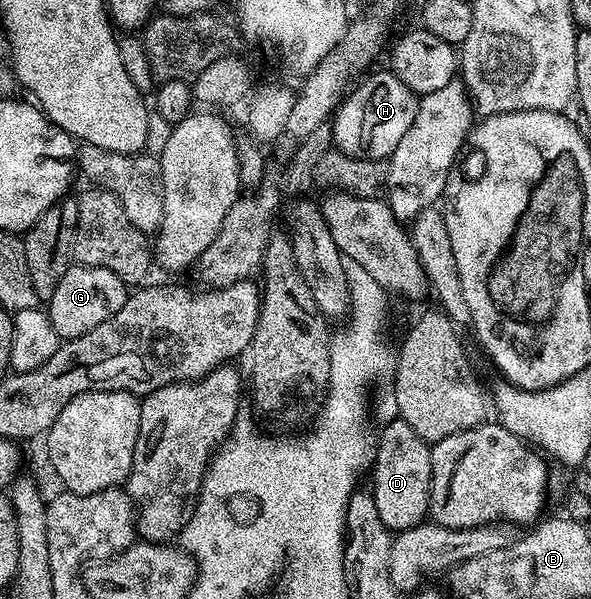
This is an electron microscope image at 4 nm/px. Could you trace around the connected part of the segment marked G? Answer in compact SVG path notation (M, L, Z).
M73 264L58 279L58 287L54 287L54 295L47 298L46 312L54 331L60 339L71 339L86 335L86 331L94 331L98 323L106 323L110 315L118 315L122 311L122 303L126 303L129 286L125 285L114 271L106 271L102 267Z

